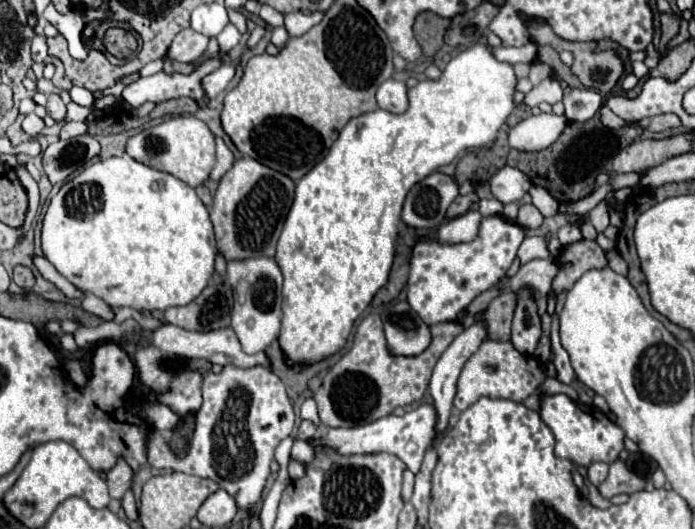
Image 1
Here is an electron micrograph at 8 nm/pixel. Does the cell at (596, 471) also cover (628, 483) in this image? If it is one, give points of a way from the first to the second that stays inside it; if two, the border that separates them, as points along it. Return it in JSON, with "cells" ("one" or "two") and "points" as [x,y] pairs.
{"cells":"two","points":[[597,486],[599,485],[599,483],[605,481],[606,476],[609,472],[610,464]]}

